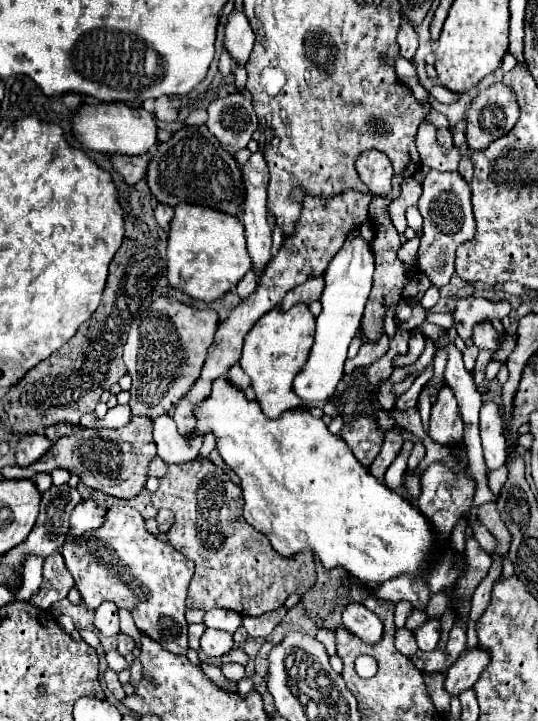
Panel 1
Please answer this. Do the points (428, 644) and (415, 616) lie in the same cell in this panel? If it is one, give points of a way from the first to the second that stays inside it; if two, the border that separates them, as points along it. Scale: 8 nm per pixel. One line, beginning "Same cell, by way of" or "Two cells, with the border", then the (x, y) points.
Two cells, with the border (414, 633), (414, 630), (416, 628), (422, 627), (422, 624), (425, 621), (427, 621), (428, 618)

